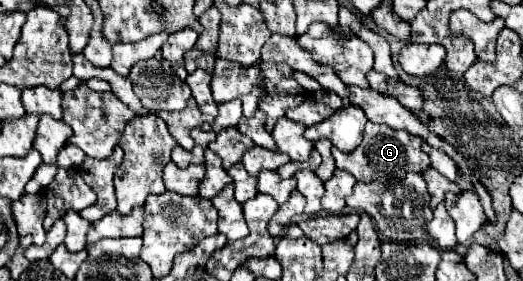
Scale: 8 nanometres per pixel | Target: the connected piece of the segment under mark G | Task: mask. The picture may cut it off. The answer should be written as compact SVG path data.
M367 123L363 131L363 141L351 151L343 153L337 147L333 147L333 157L337 163L337 169L343 169L351 173L357 181L373 183L373 181L389 181L389 179L403 179L409 171L425 171L429 167L429 155L421 151L423 139L417 139L415 135L409 135L407 131L397 131L385 125Z

